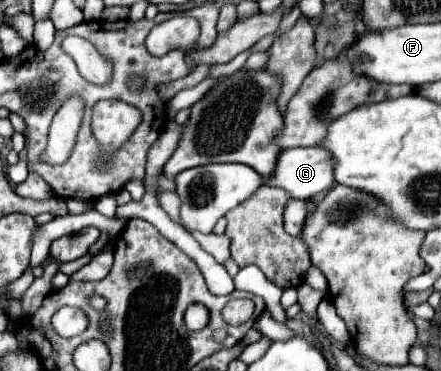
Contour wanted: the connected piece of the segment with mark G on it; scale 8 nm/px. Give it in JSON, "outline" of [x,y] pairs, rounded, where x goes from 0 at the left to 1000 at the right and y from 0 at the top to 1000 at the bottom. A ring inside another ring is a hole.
{"outline":[[[685,396],[685,402],[639,402],[626,434],[626,450],[612,477],[599,477],[599,499],[630,504],[658,520],[667,536],[707,536],[712,526],[744,515],[757,499],[753,472],[753,429],[748,412],[730,407],[730,396]]]}

